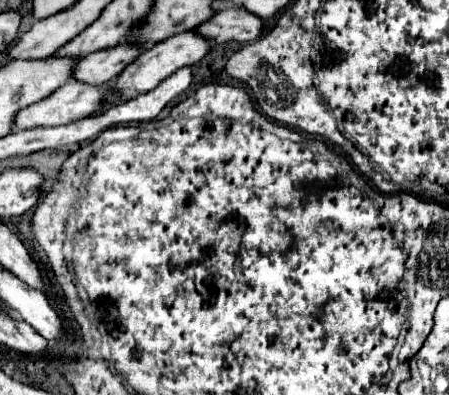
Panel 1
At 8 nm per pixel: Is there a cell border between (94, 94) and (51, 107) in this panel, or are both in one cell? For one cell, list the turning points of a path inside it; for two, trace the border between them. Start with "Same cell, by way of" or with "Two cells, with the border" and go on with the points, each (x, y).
Same cell, by way of (68, 106)

